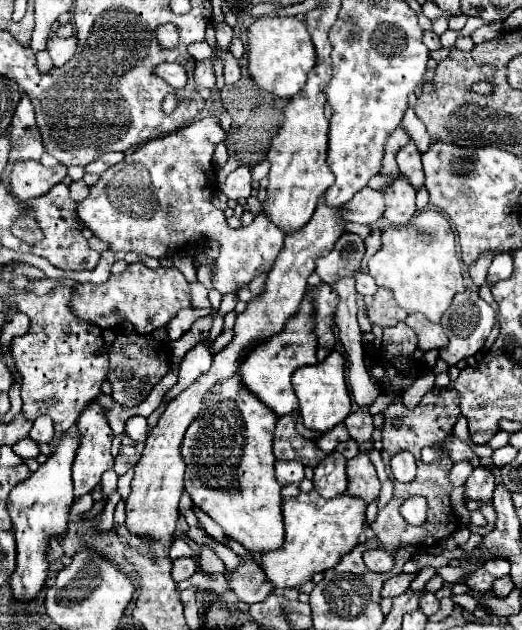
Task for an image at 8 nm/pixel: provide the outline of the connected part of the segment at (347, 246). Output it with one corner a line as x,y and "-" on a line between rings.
343,233
335,243
333,251
325,257
319,257
315,263
315,273
323,283
333,285
341,277
353,277
365,255
365,243
359,235

